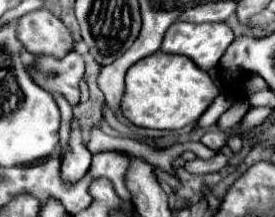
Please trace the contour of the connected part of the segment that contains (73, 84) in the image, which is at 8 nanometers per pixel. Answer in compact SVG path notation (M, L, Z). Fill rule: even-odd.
M71 50L63 58L35 56L35 64L27 68L31 78L43 90L51 94L61 94L71 106L79 104L79 82L85 72L83 58Z

